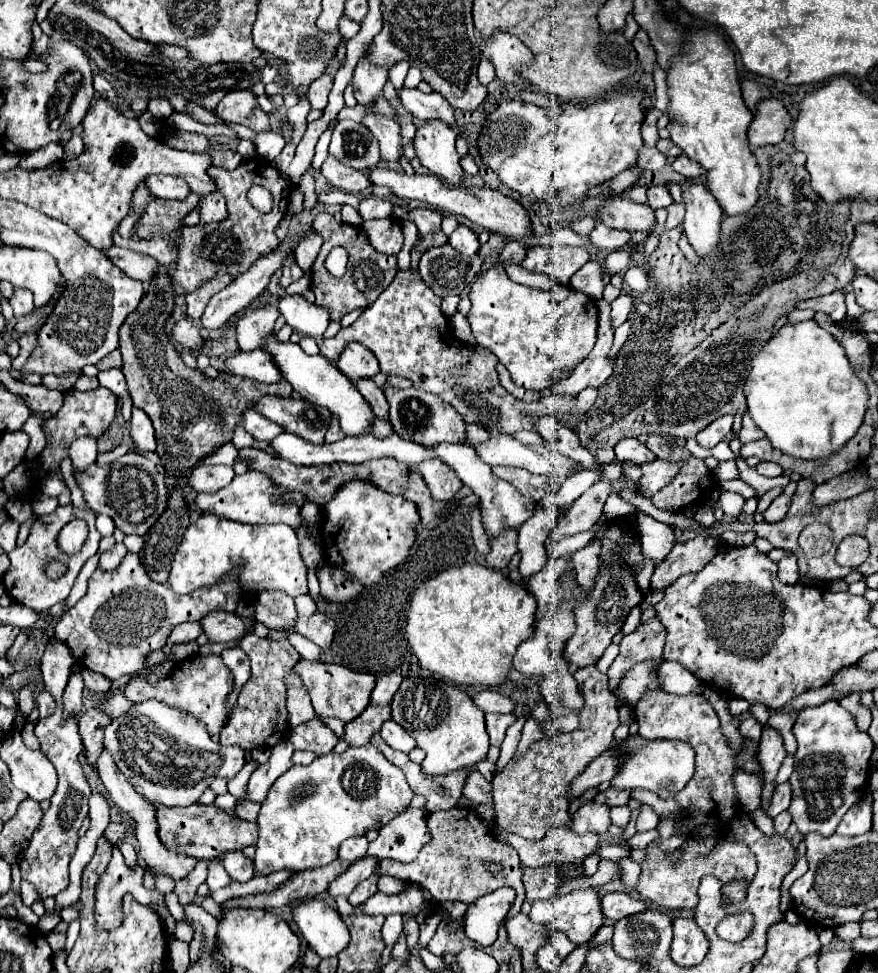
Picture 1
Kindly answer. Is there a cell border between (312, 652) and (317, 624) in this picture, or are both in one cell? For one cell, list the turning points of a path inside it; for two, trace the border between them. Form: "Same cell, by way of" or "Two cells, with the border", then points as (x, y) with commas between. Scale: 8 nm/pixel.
Two cells, with the border (293, 626), (296, 633), (315, 643), (321, 650)

